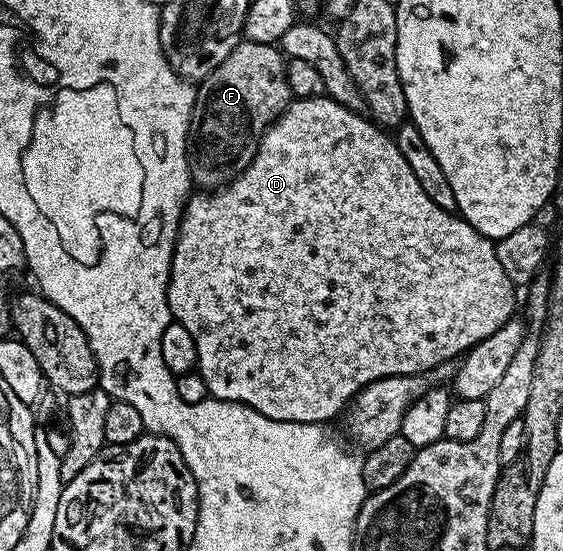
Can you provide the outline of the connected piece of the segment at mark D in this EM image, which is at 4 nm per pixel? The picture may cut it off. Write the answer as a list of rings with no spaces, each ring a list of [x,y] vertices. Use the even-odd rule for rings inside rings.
[[[323,96],[319,98],[295,97],[287,105],[286,111],[266,130],[266,135],[260,140],[252,164],[248,164],[248,168],[240,177],[233,178],[228,185],[213,192],[194,192],[186,199],[186,206],[182,210],[182,223],[178,226],[178,239],[174,245],[174,255],[170,265],[170,283],[166,289],[166,299],[170,305],[173,321],[188,328],[188,332],[192,332],[192,340],[196,340],[196,352],[198,353],[196,370],[201,374],[206,385],[207,395],[211,399],[220,402],[239,402],[248,408],[256,408],[256,412],[260,412],[272,420],[281,422],[326,424],[329,423],[329,418],[336,417],[338,413],[339,417],[353,402],[354,396],[376,380],[401,374],[422,374],[425,370],[431,370],[440,364],[455,361],[459,356],[465,355],[473,346],[480,344],[480,340],[492,336],[492,332],[496,332],[496,328],[500,328],[509,318],[515,317],[514,293],[516,293],[514,283],[508,280],[508,275],[504,273],[504,267],[500,264],[500,260],[496,260],[494,242],[485,238],[480,232],[476,232],[476,228],[472,228],[472,224],[465,222],[457,213],[440,208],[440,204],[434,203],[429,198],[428,192],[424,192],[424,188],[420,188],[420,180],[416,180],[412,168],[408,168],[408,160],[404,160],[404,156],[400,156],[400,148],[394,142],[393,137],[383,127],[371,121],[365,113],[349,110],[344,104]]]

